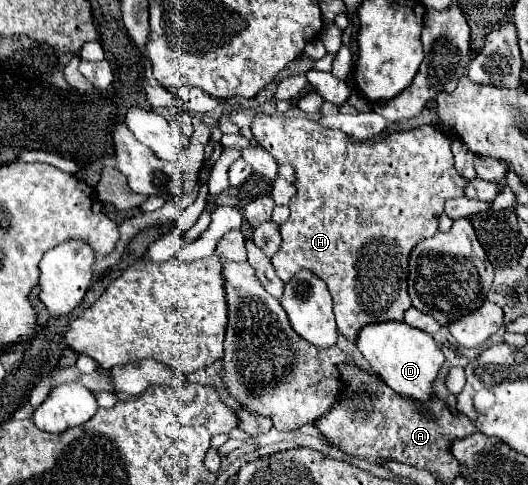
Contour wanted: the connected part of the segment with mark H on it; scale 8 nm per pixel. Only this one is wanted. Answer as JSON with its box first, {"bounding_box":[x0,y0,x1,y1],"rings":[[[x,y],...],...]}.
{"bounding_box":[251,113,469,341],"rings":[[[255,113],[253,121],[251,121],[251,131],[255,135],[255,139],[265,145],[265,149],[279,161],[285,165],[291,165],[295,169],[295,189],[297,195],[289,201],[289,209],[291,215],[289,219],[279,227],[283,243],[279,247],[279,251],[271,257],[271,263],[279,275],[281,281],[289,281],[299,269],[311,269],[317,277],[321,277],[327,287],[329,293],[333,297],[333,313],[337,319],[337,329],[349,339],[355,341],[357,339],[357,331],[367,325],[367,323],[377,323],[377,321],[401,321],[403,313],[411,307],[411,299],[407,295],[407,273],[409,273],[409,253],[415,249],[415,245],[427,237],[433,237],[439,231],[439,215],[443,215],[445,209],[445,201],[455,199],[455,197],[463,197],[465,195],[465,187],[469,183],[469,179],[465,179],[453,165],[453,155],[451,155],[451,139],[437,127],[433,125],[421,125],[417,129],[411,131],[403,131],[403,133],[391,133],[379,141],[365,141],[365,143],[355,143],[353,139],[349,139],[345,133],[337,131],[337,129],[327,129],[323,125],[319,125],[317,121],[301,115],[301,117],[285,117],[285,115],[269,115],[269,113]]]}

